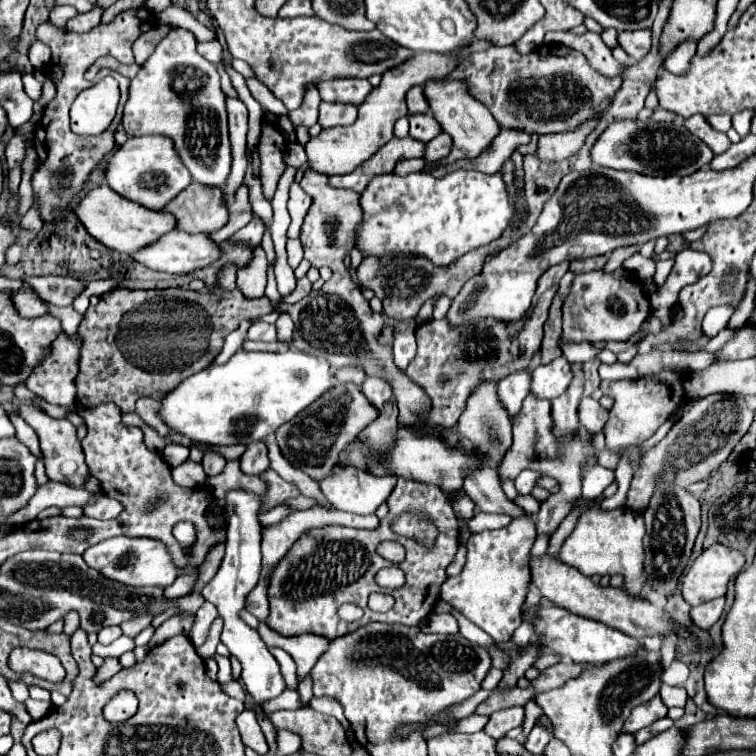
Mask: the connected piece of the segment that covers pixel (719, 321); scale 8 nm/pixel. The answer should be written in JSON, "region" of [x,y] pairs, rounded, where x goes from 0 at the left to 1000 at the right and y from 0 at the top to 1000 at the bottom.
{"region":[[[958,402],[958,405],[944,405],[937,410],[931,426],[929,426],[929,439],[937,444],[947,444],[955,434],[960,434],[963,423],[971,415],[971,405],[968,402]]]}

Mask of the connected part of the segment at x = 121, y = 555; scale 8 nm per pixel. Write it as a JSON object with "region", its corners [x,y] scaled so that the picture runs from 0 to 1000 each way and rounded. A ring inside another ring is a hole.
{"region":[[[146,712],[127,722],[119,722],[108,733],[108,738],[119,751],[130,754],[140,765],[153,767],[159,772],[169,772],[169,775],[220,778],[235,762],[235,754],[228,746],[228,741],[222,738],[222,728],[217,725],[217,720],[212,720],[206,714],[196,714],[196,712]]]}

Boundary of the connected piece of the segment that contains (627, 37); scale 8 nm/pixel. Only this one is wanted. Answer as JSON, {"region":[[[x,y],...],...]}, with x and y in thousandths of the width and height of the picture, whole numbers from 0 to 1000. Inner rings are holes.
{"region":[[[828,40],[817,45],[817,58],[828,66],[828,71],[839,79],[847,79],[847,74],[854,74],[860,66],[860,53],[862,42],[860,40]]]}

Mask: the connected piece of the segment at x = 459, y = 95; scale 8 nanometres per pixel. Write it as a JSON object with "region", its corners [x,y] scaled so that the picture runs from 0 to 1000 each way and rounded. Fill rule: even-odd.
{"region":[[[569,106],[561,116],[563,116],[561,124],[566,130],[566,138],[571,140],[577,159],[582,159],[582,167],[587,169],[587,175],[593,175],[601,185],[598,201],[590,209],[593,214],[635,206],[651,190],[651,185],[659,180],[661,167],[656,164],[651,151],[646,146],[640,146],[640,140],[632,132],[624,132],[624,127],[619,127],[614,122],[614,111],[608,111],[603,106]]]}

